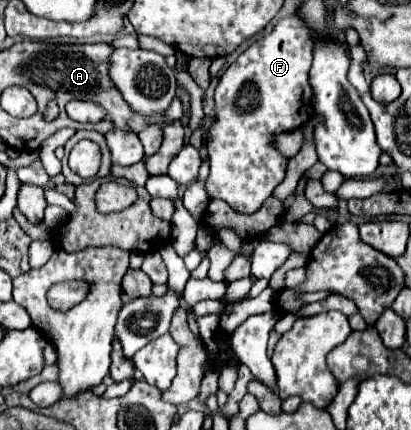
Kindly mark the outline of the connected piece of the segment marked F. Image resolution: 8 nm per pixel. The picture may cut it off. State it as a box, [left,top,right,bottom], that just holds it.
[204,18,312,214]

